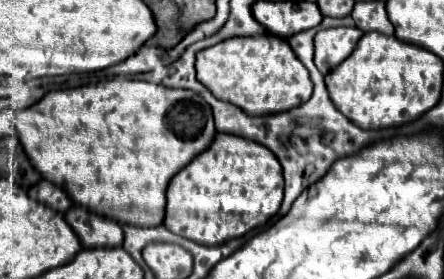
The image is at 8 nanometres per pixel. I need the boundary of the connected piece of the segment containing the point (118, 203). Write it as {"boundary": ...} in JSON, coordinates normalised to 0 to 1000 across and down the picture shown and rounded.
{"boundary":[[[288,283],[113,326],[86,369],[36,405],[36,470],[59,556],[99,642],[140,677],[149,670],[167,728],[225,771],[257,778],[275,806],[306,814],[351,814],[365,799],[383,642],[450,556],[486,484],[477,391],[450,333]]]}

